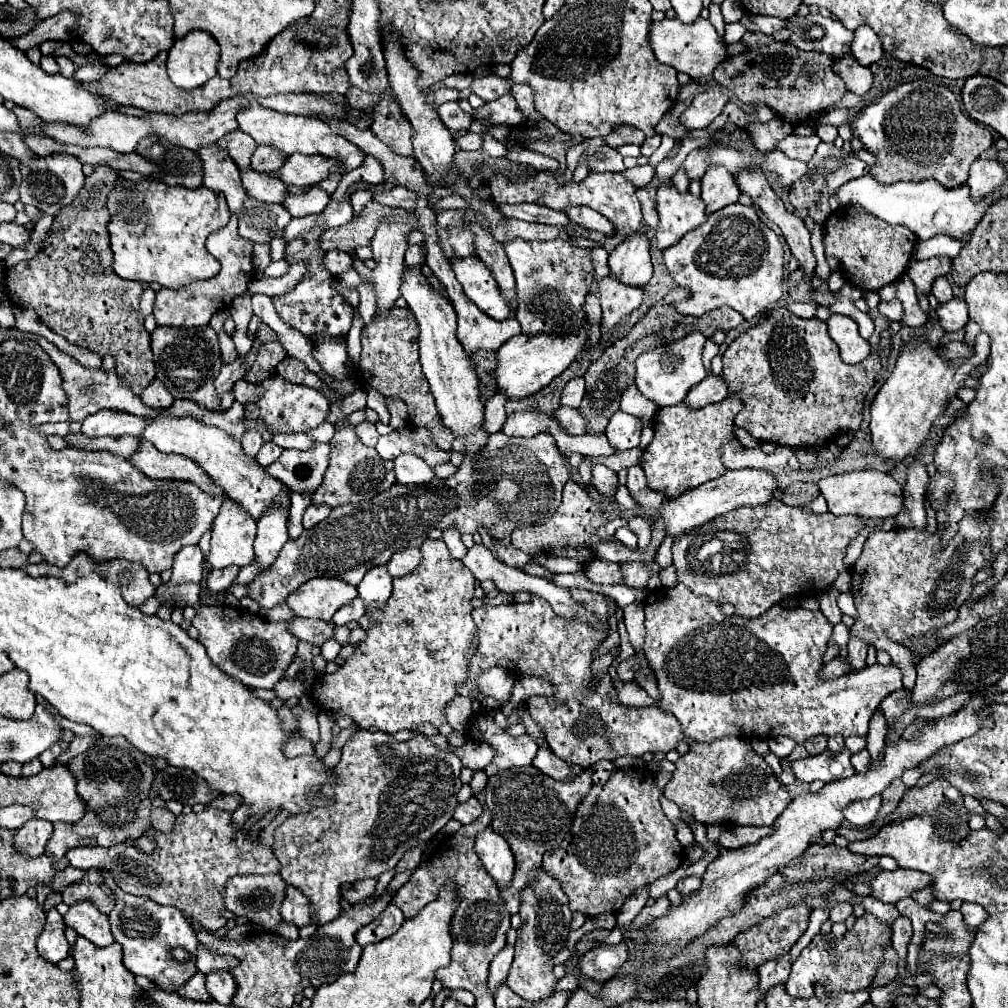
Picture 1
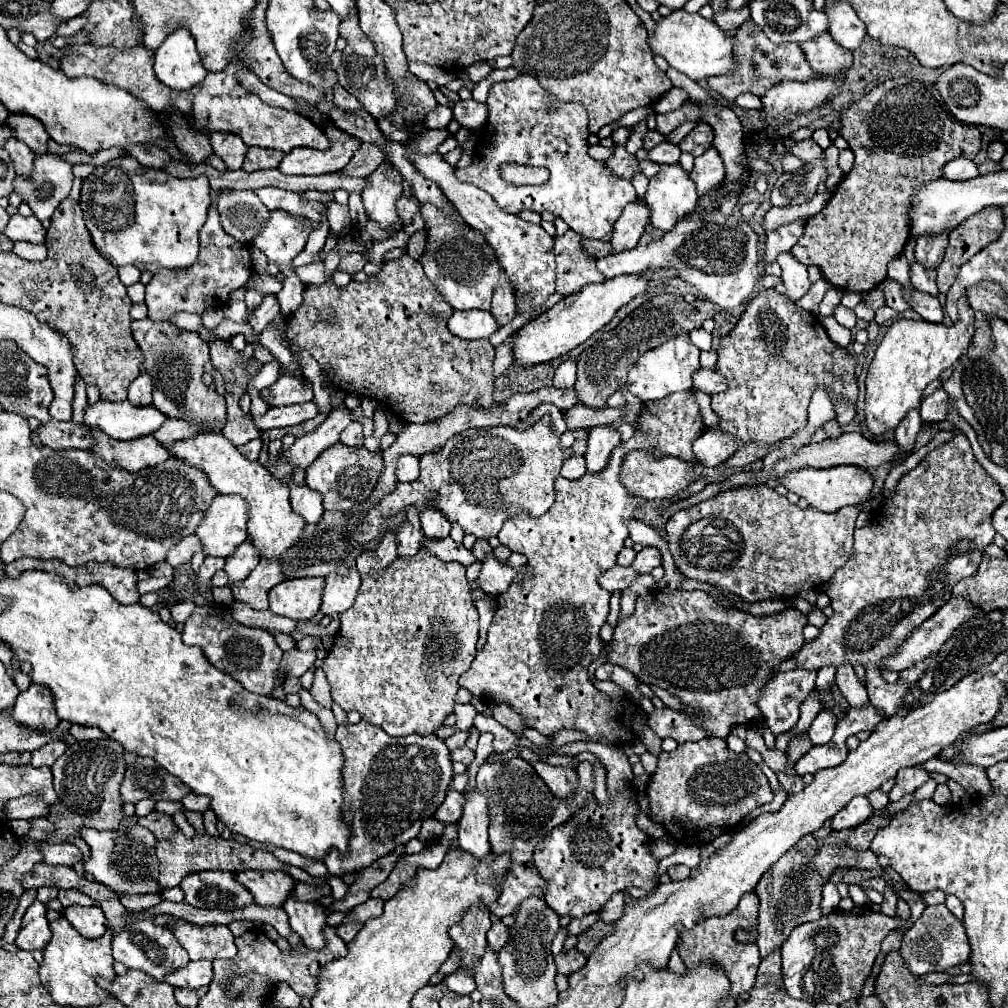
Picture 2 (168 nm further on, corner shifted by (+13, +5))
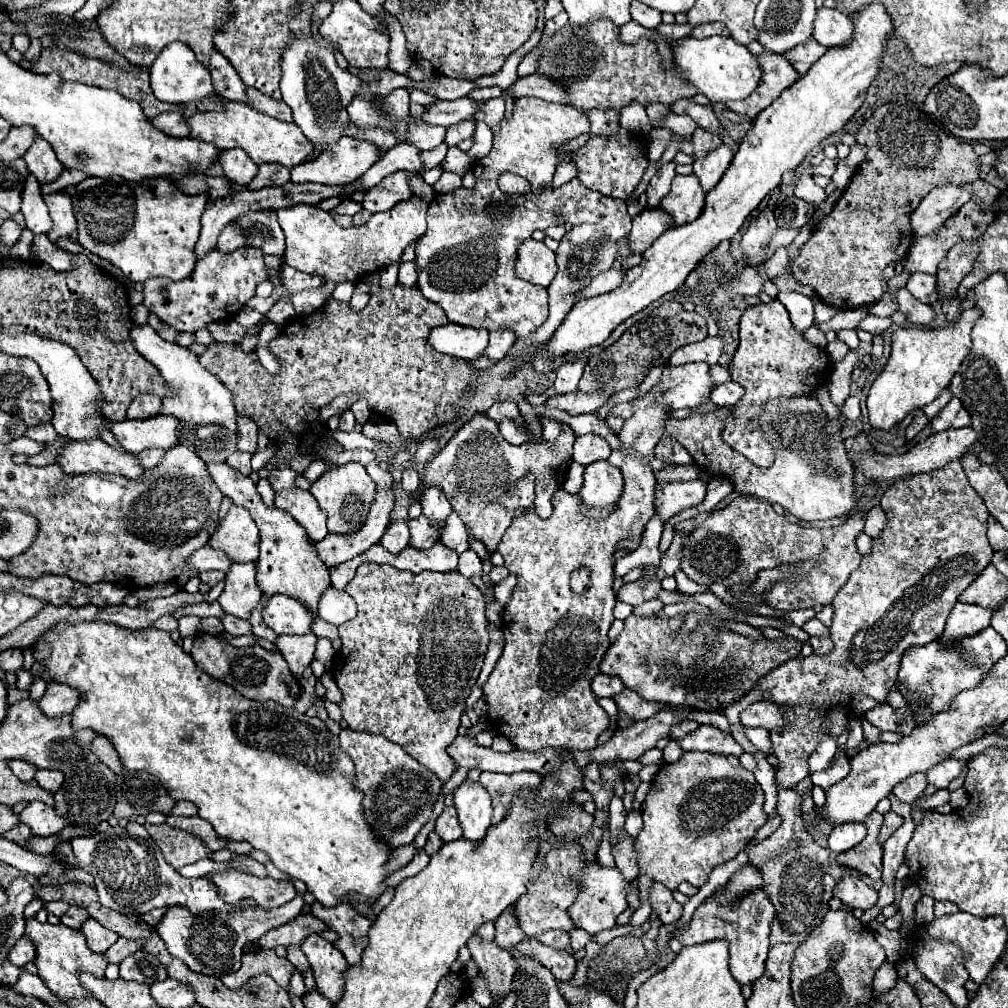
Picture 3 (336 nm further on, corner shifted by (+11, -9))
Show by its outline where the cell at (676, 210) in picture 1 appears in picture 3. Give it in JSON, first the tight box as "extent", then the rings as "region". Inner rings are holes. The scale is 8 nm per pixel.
{"extent":[661,174,705,226],"region":[[[693,174],[675,176],[671,192],[661,202],[661,208],[673,216],[675,226],[699,218],[703,206],[705,206],[705,190],[701,190],[701,184]]]}

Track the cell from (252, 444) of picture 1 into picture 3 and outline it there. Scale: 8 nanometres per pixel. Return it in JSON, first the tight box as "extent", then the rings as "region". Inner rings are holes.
{"extent":[237,416,257,452],"region":[[[239,416],[237,418],[237,450],[241,452],[255,452],[257,450],[257,424],[247,418],[247,416]]]}

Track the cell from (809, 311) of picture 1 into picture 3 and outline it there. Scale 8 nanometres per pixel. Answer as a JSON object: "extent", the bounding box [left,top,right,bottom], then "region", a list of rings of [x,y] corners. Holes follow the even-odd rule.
{"extent":[815,302,839,322],"region":[[[825,302],[815,304],[815,320],[817,320],[817,322],[827,322],[827,320],[831,320],[837,312],[839,312],[839,310],[837,310],[835,306],[829,306],[829,304],[825,304]]]}

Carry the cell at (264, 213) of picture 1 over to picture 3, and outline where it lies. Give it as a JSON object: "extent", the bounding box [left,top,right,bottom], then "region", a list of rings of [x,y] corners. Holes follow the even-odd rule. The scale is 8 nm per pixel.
{"extent":[217,224,247,254],"region":[[[229,224],[229,226],[221,232],[221,236],[219,236],[217,250],[219,250],[219,252],[223,252],[223,254],[229,254],[229,252],[237,250],[237,248],[239,248],[239,246],[243,246],[243,244],[247,244],[247,240],[245,240],[243,232],[239,230],[239,226]]]}

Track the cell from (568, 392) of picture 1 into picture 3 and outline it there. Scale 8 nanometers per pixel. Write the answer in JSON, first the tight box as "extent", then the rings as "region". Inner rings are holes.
{"extent":[555,358,587,394],"region":[[[579,358],[575,362],[567,362],[557,370],[557,378],[555,378],[555,388],[559,394],[569,394],[577,390],[577,382],[581,380],[583,368],[585,368],[587,360]]]}

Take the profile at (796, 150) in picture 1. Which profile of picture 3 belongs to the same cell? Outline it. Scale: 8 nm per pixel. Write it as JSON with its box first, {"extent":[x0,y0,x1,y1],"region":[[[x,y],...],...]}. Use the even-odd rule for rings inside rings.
{"extent":[813,158,837,178],"region":[[[825,158],[819,166],[813,166],[813,174],[821,174],[821,176],[831,178],[833,172],[835,172],[835,164],[837,164],[837,160],[829,160],[829,158]]]}

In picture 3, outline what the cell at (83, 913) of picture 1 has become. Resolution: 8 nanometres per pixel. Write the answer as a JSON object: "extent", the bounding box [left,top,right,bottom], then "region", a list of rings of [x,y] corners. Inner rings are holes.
{"extent":[81,918,119,954],"region":[[[89,918],[89,920],[81,926],[81,932],[85,934],[89,948],[91,948],[93,952],[99,952],[99,954],[107,952],[109,946],[115,944],[117,938],[119,938],[115,932],[103,928],[103,926],[101,926],[97,920],[93,920],[93,918]]]}

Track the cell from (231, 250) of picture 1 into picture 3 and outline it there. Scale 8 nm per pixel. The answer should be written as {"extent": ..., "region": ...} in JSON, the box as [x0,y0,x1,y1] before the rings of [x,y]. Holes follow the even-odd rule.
{"extent":[143,248,267,332],"region":[[[239,248],[231,254],[211,250],[197,262],[193,274],[181,282],[173,282],[169,278],[149,278],[143,284],[143,304],[171,328],[179,332],[197,332],[209,322],[223,318],[231,320],[243,304],[255,296],[255,288],[263,280],[267,280],[267,268],[259,248]]]}

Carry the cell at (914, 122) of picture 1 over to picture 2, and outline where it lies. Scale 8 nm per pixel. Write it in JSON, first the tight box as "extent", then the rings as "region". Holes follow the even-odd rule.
{"extent":[791,80,981,292],"region":[[[887,80],[871,90],[867,96],[851,104],[841,114],[839,134],[847,140],[855,154],[853,170],[833,192],[825,208],[807,220],[805,234],[791,248],[795,258],[807,266],[817,266],[825,280],[841,290],[869,292],[887,278],[887,264],[897,258],[909,240],[907,210],[911,192],[917,184],[941,178],[941,168],[953,158],[973,158],[981,146],[981,134],[977,128],[957,122],[931,94],[927,86],[917,80]]]}

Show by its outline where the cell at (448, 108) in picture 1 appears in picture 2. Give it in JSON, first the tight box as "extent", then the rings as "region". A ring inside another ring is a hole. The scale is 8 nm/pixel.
{"extent":[425,106,453,128],"region":[[[437,106],[435,110],[431,110],[425,118],[425,126],[427,128],[447,128],[447,124],[453,120],[453,112],[447,106]]]}

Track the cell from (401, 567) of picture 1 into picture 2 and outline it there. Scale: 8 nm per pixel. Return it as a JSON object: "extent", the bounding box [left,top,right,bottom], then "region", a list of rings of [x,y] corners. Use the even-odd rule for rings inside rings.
{"extent":[397,524,425,558],"region":[[[405,524],[403,528],[399,528],[399,532],[397,532],[397,556],[399,558],[415,556],[421,548],[423,538],[425,536],[423,536],[421,528],[413,528],[411,524]]]}

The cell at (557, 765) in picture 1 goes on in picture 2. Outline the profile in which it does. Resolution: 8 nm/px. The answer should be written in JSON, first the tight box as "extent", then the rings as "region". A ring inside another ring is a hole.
{"extent":[529,760,577,798],"region":[[[531,760],[529,764],[535,768],[535,772],[543,778],[543,782],[557,798],[567,798],[573,794],[571,790],[577,788],[577,772],[573,768],[551,766],[541,760]]]}

